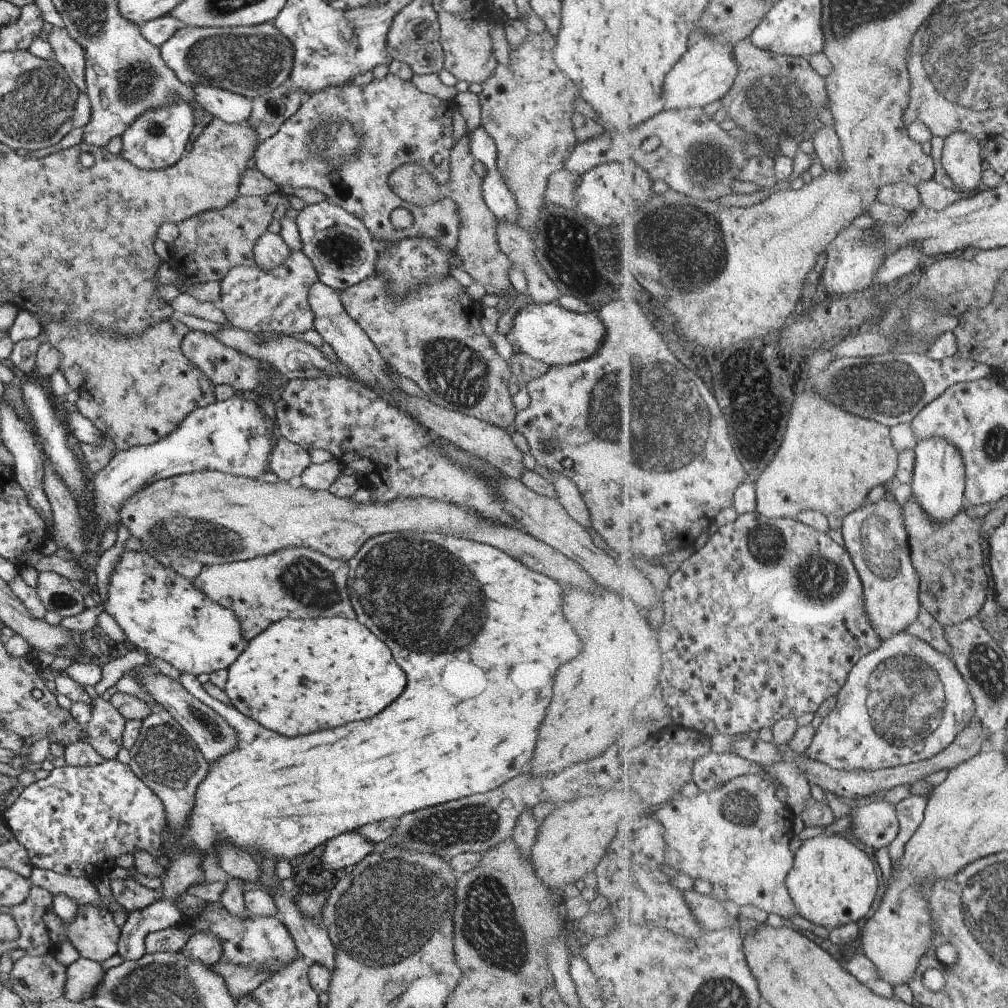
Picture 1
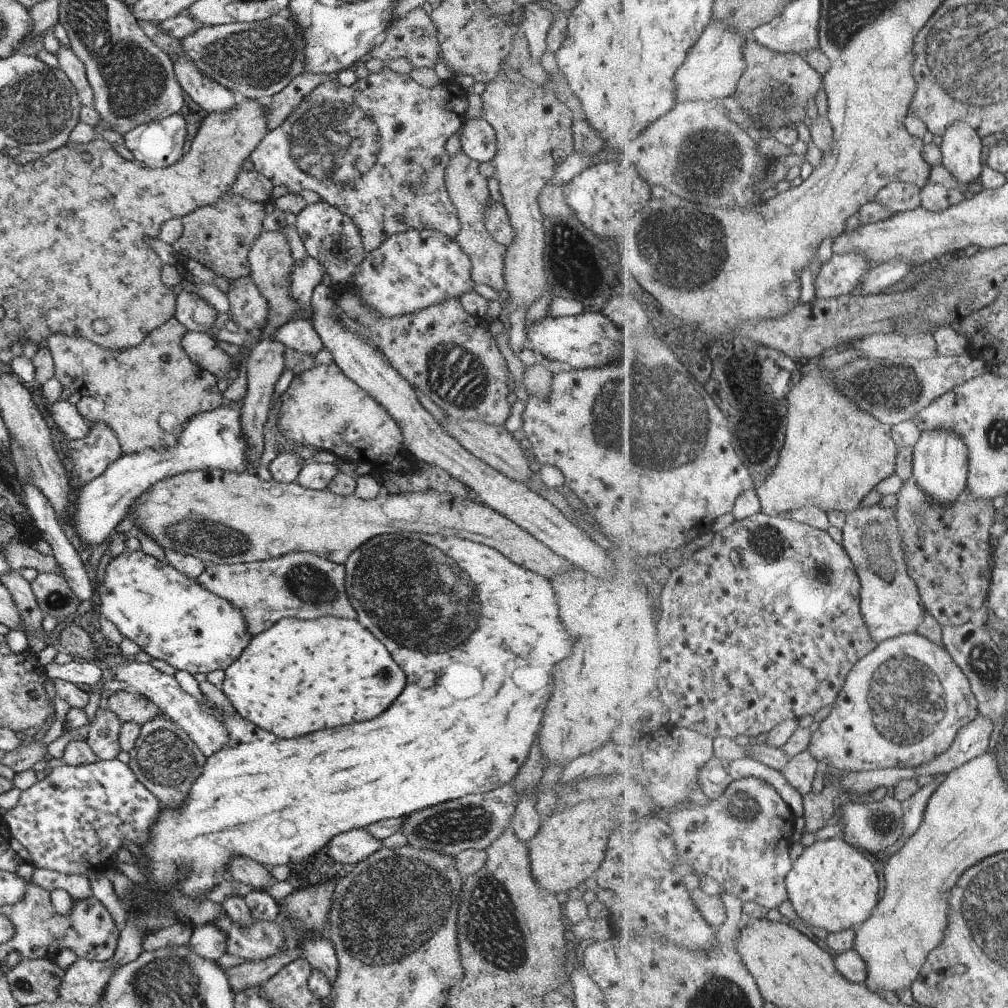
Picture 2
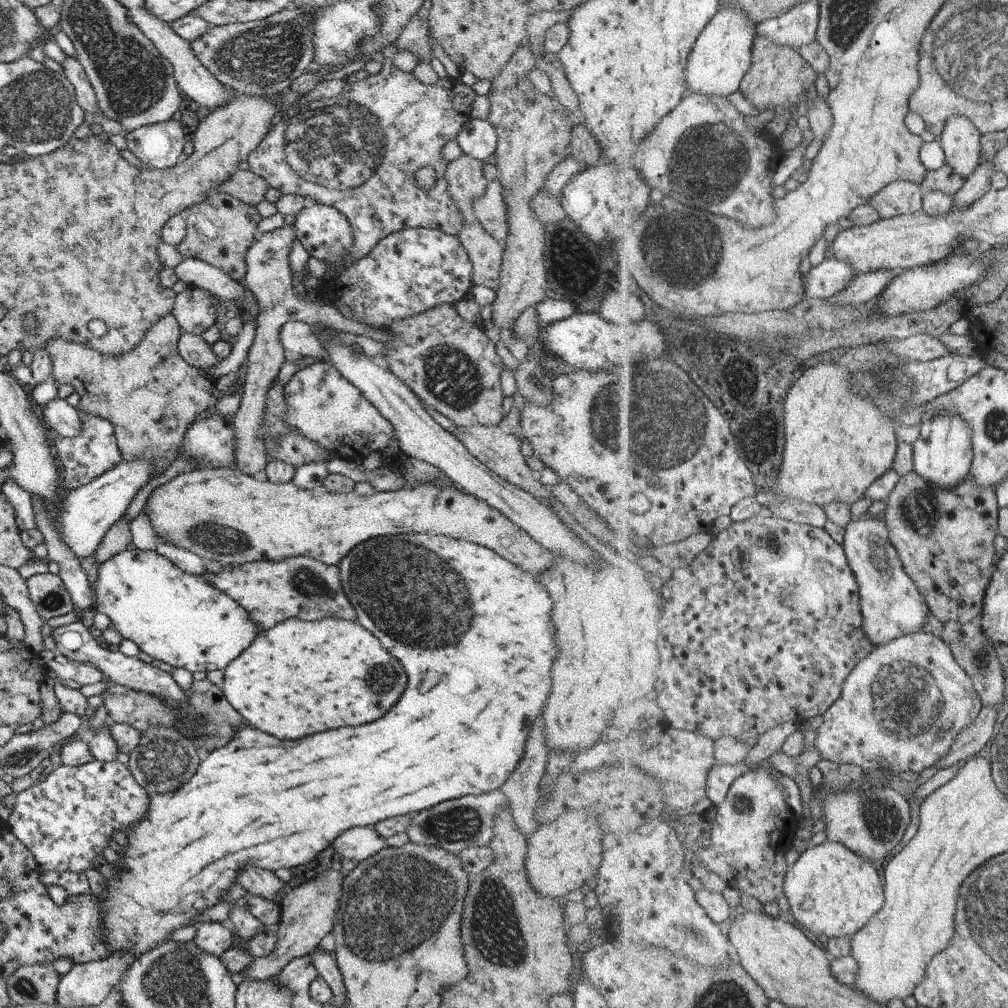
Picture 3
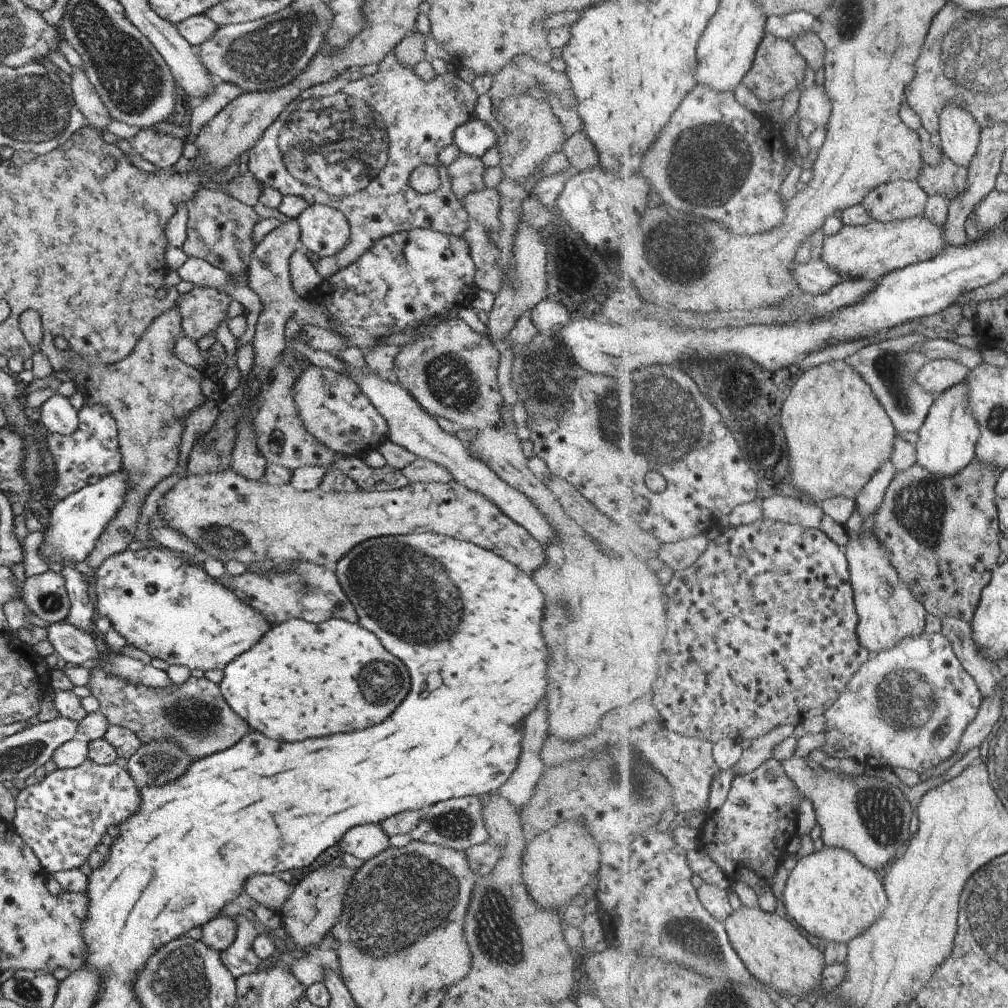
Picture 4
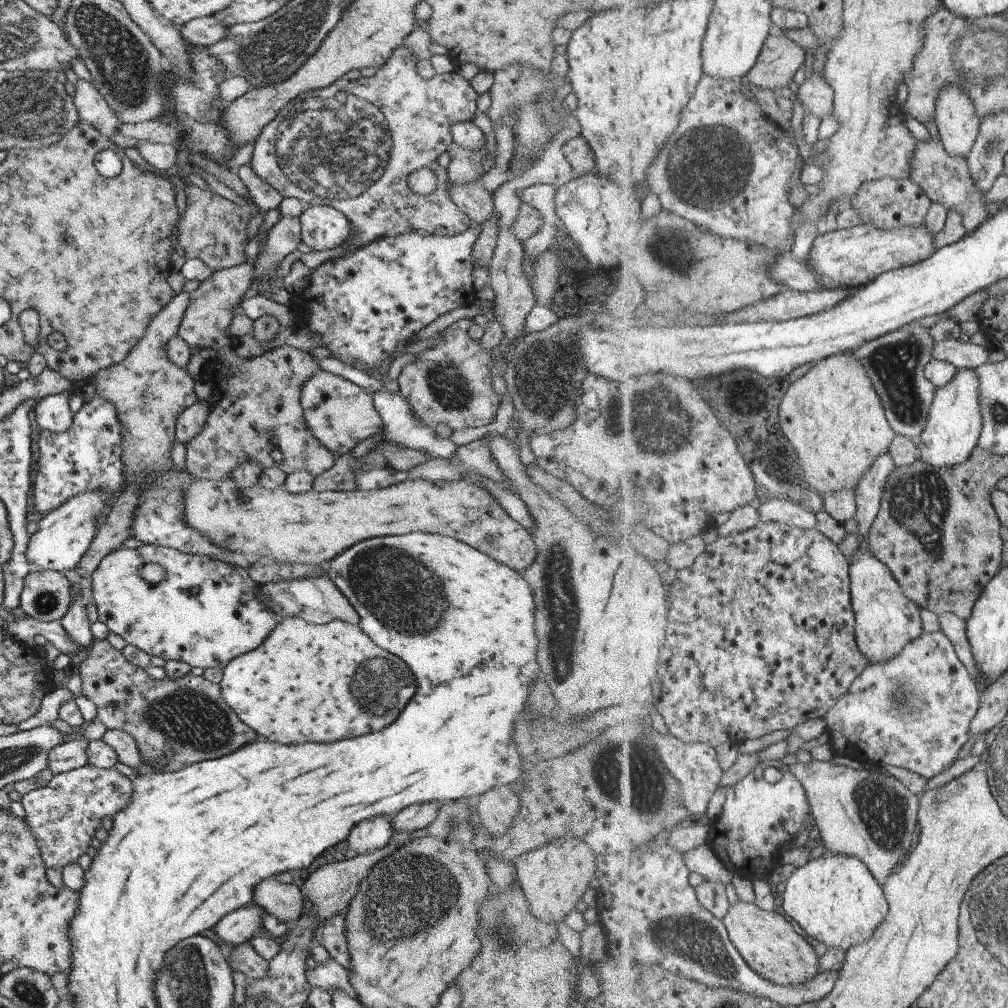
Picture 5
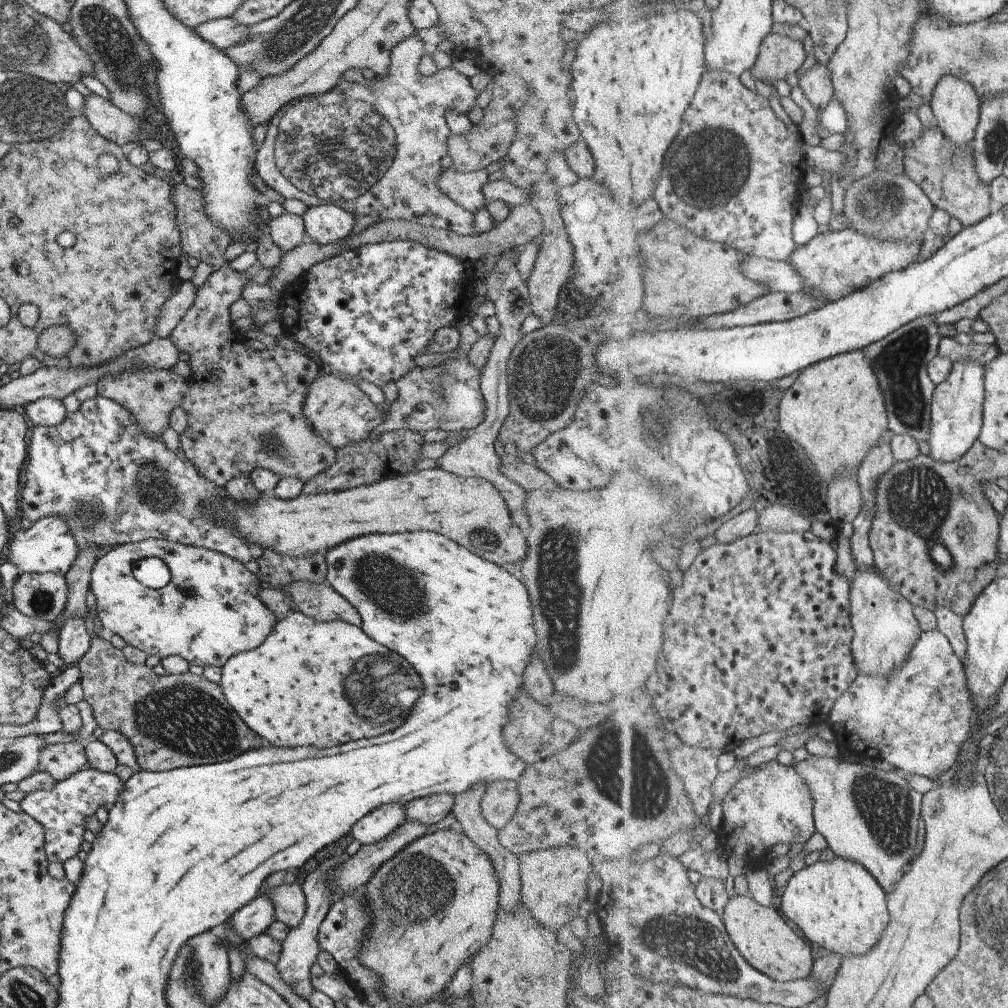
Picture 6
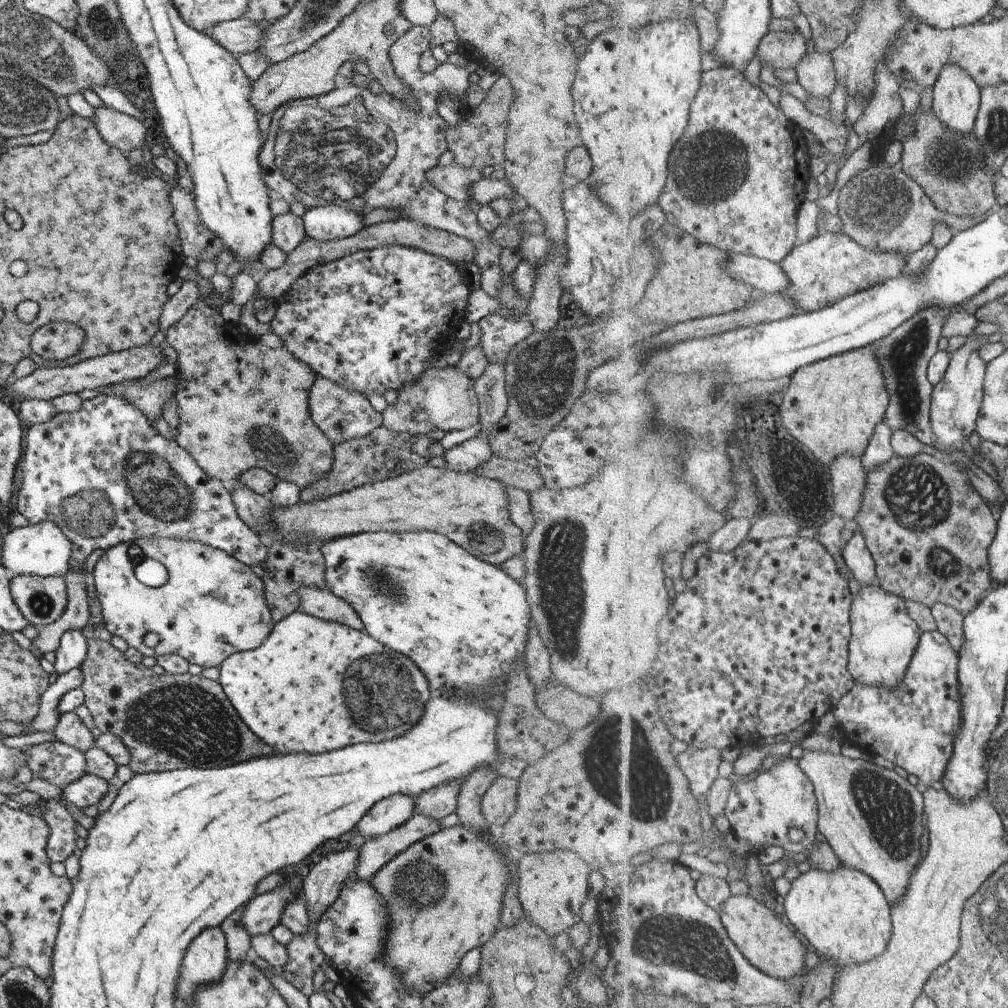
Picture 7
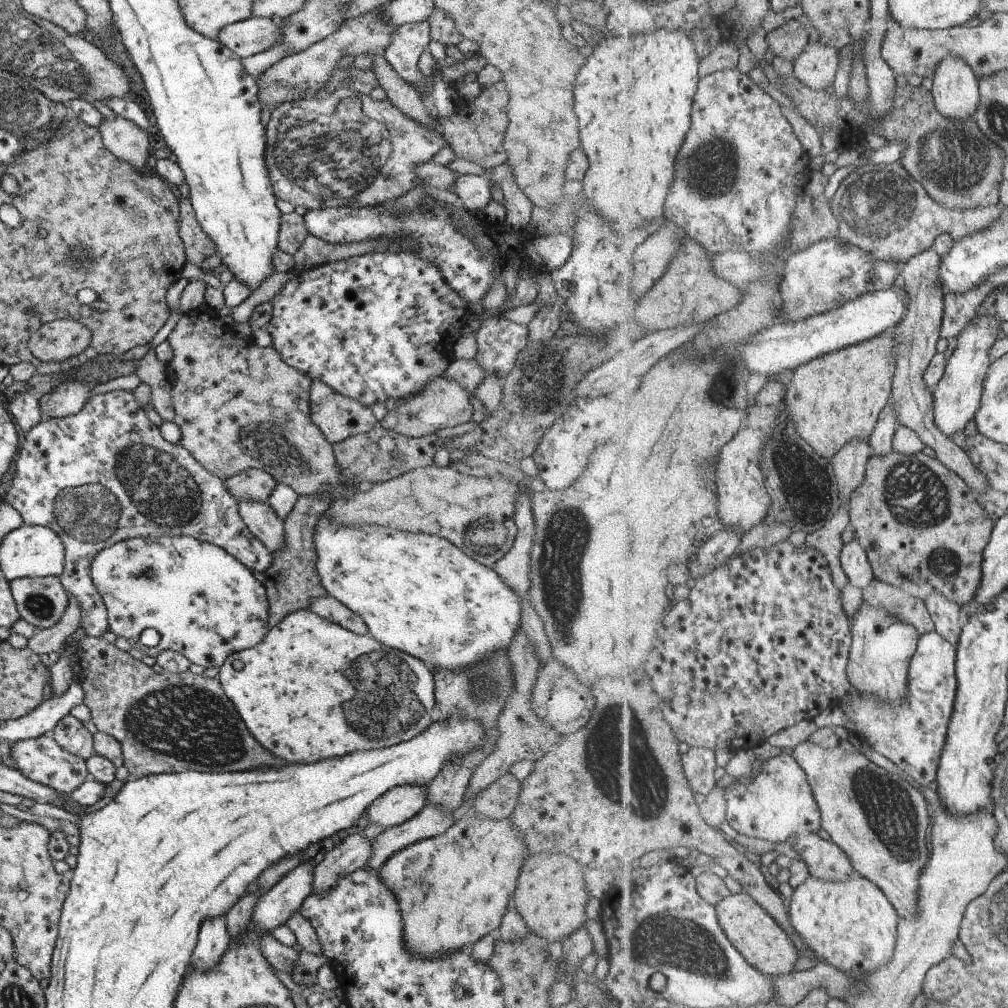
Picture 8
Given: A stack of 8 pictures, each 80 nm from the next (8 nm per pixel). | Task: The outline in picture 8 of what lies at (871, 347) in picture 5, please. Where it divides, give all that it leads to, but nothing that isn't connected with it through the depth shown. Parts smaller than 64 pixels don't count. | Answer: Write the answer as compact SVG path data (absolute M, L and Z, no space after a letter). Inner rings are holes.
M934 247L913 256L909 262L903 263L900 271L904 282L902 287L908 296L907 314L898 325L895 332L895 376L893 376L892 401L899 408L900 426L907 426L919 434L919 438L925 445L936 452L937 459L959 474L974 492L987 492L989 480L987 476L973 464L968 453L965 453L952 438L945 436L934 420L934 392L925 383L925 372L927 372L931 360L937 353L937 340L941 337L942 325L946 314L945 293L941 288L941 266L940 256Z

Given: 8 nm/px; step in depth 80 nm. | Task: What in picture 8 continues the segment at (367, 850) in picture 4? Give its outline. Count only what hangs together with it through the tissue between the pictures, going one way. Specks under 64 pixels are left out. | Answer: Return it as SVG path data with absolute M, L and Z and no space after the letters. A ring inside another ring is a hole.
M403 784L403 786L389 788L367 808L369 824L376 824L387 830L409 820L425 805L425 798L427 798L425 787L425 785L422 787Z

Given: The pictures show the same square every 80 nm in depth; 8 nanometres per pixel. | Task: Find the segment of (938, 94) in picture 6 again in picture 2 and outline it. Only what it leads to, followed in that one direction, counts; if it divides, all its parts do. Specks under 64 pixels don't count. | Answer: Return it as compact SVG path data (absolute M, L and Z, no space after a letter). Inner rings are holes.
M957 121L942 136L942 165L965 184L975 182L984 172L986 151L983 138L967 122Z

